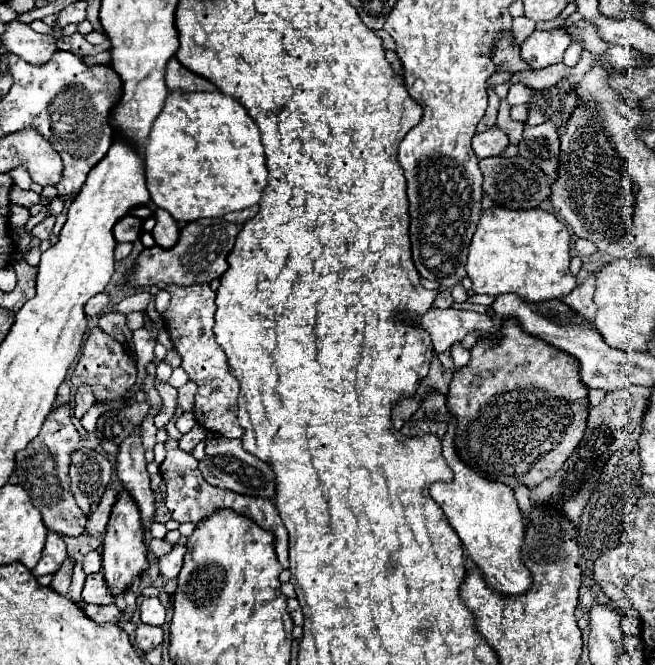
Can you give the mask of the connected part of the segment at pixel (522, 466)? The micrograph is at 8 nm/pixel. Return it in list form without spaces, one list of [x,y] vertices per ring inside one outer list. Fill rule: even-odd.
[[[502,320],[498,332],[496,342],[492,338],[480,338],[476,342],[470,350],[470,362],[456,370],[450,382],[446,404],[450,414],[458,418],[456,452],[468,466],[490,480],[508,486],[538,486],[554,476],[580,444],[588,418],[588,388],[580,380],[580,368],[574,356],[524,332],[518,320]]]

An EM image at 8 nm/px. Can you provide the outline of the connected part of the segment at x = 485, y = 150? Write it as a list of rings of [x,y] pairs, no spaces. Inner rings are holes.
[[[490,128],[482,134],[476,134],[472,138],[472,150],[478,158],[490,158],[490,156],[500,156],[504,152],[504,148],[508,146],[508,136],[498,128]]]

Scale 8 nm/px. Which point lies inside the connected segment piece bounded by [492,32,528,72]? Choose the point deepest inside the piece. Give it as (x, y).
(506, 56)

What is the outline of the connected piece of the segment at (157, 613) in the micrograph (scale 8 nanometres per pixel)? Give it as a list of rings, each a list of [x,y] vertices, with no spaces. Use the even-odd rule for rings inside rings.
[[[144,598],[144,602],[140,604],[138,610],[140,610],[140,620],[144,624],[150,624],[150,626],[162,626],[164,624],[166,610],[158,598]]]

